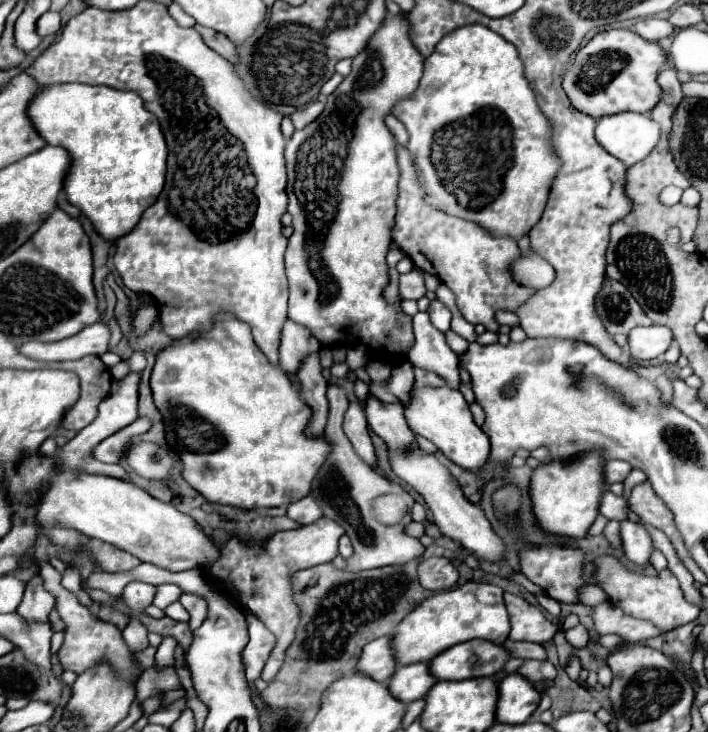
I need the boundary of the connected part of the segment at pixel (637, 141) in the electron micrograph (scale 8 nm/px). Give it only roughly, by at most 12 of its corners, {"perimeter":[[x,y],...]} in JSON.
{"perimeter":[[622,112],[598,120],[596,140],[626,166],[658,144],[660,124]]}

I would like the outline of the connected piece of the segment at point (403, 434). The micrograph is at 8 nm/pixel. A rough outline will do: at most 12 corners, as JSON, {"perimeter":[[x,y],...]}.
{"perimeter":[[368,394],[370,430],[388,448],[412,448],[416,438],[400,402],[386,404]]}

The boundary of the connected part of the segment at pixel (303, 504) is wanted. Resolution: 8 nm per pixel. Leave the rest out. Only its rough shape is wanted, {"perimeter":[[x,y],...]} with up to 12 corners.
{"perimeter":[[314,498],[288,506],[288,516],[298,524],[312,524],[322,518]]}

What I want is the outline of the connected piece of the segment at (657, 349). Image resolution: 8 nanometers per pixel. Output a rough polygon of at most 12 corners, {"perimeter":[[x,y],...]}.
{"perimeter":[[668,326],[634,328],[628,334],[636,360],[654,360],[672,344]]}

